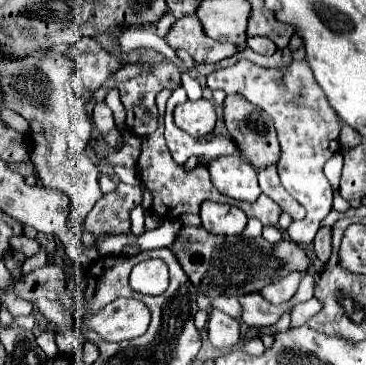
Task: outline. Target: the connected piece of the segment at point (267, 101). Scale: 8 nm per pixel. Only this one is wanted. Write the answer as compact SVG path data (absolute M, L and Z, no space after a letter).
M239 60L229 68L209 74L207 86L211 90L223 90L225 94L243 94L273 118L281 144L281 158L277 164L281 184L307 210L303 220L297 220L287 228L287 234L299 246L311 244L321 220L331 210L333 188L323 174L323 164L339 152L339 120L323 90L317 86L309 64L303 60L291 62L287 68L261 68L249 60Z

